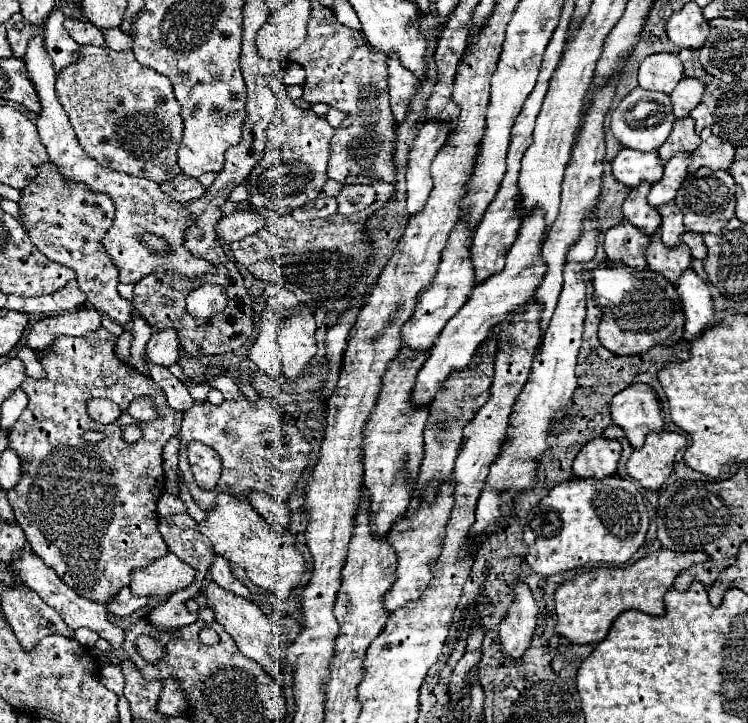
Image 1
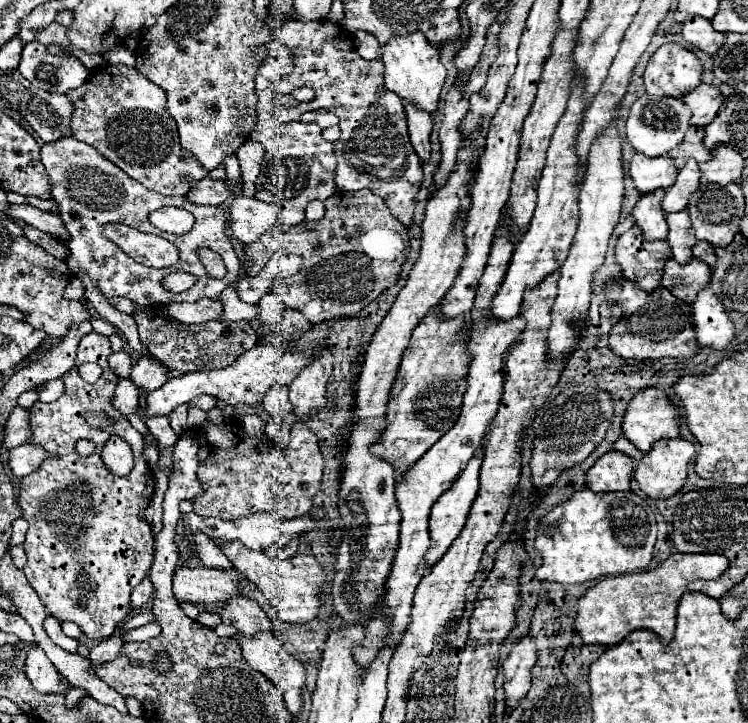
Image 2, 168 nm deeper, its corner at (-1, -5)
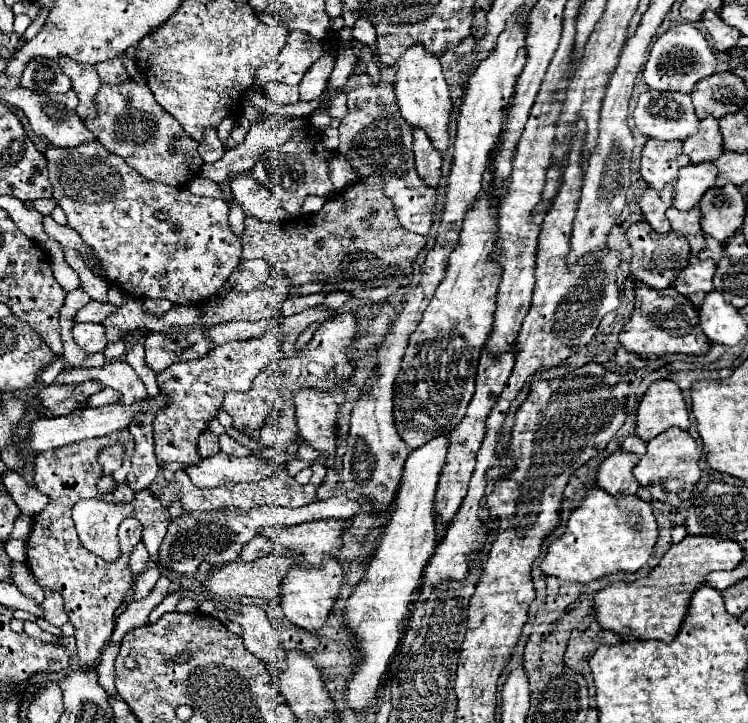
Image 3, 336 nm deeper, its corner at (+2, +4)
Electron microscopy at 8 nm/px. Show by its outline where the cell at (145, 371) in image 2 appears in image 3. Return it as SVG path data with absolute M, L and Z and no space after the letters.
M111 362L103 368L71 368L57 376L55 384L73 384L85 380L99 380L121 394L121 404L131 406L147 396L147 390L135 370L127 362Z

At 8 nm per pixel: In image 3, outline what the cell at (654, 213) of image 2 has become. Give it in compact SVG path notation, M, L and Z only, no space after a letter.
M673 186L665 188L661 192L647 188L645 194L641 196L641 200L639 200L641 212L655 232L669 232L671 230L671 224L669 224L665 212L667 212L667 208L673 206L673 198L675 198Z

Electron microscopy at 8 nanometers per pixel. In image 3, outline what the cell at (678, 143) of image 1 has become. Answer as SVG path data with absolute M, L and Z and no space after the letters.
M713 116L701 120L699 132L683 142L683 152L691 158L693 164L717 160L725 152L723 134L719 132L719 120Z

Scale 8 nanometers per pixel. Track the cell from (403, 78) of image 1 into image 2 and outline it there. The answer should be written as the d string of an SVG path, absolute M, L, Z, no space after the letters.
M404 101L404 111L406 111L406 125L408 125L408 135L410 141L420 155L422 161L428 159L430 155L430 131L432 131L432 115L410 105L410 101Z

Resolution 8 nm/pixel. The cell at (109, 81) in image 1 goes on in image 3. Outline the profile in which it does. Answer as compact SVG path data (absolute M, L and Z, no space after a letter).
M129 80L121 86L101 86L97 92L97 118L87 120L85 124L109 152L121 156L147 180L169 186L187 186L187 182L201 172L203 160L195 140L191 140L181 124L155 102L147 84Z

